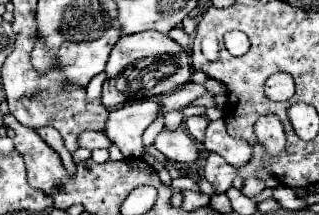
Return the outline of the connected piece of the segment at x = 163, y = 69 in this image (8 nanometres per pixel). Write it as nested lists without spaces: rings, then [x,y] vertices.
[[[143,31],[121,37],[111,49],[107,67],[107,79],[103,83],[101,101],[107,109],[117,109],[135,99],[151,99],[169,91],[181,89],[191,81],[191,53],[185,51],[177,41],[159,31]]]

